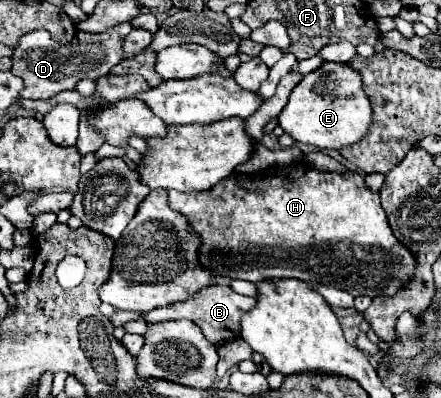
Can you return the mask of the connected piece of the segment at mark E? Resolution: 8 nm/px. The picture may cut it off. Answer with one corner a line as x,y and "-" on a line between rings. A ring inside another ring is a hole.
324,62
318,70
306,74
302,82
292,90
288,104
278,116
280,126
296,142
318,148
340,148
356,144
366,136
372,120
370,102
362,92
362,80
348,64

